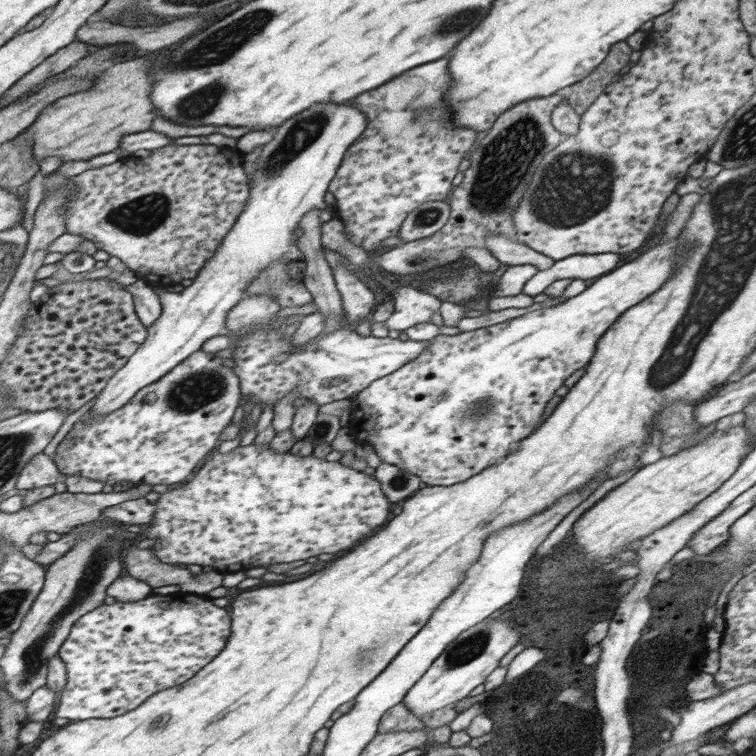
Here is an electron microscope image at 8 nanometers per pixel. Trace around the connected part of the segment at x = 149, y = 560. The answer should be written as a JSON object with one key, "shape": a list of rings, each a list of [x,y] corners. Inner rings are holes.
{"shape":[[[136,543],[129,545],[128,550],[124,552],[124,567],[128,568],[132,577],[148,583],[152,588],[178,584],[182,592],[194,594],[204,594],[214,588],[220,588],[224,580],[224,574],[216,574],[212,570],[194,578],[187,568],[184,570],[184,566],[160,562],[154,556],[152,548],[140,549]]]}

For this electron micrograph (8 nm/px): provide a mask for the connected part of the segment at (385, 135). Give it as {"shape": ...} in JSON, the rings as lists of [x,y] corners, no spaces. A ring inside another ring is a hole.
{"shape":[[[448,58],[421,64],[380,85],[380,88],[363,92],[349,101],[364,112],[368,126],[348,147],[327,190],[337,200],[334,209],[344,223],[346,237],[366,252],[378,248],[384,239],[398,236],[404,219],[422,203],[446,200],[454,188],[452,180],[458,174],[459,164],[467,161],[474,142],[477,142],[476,132],[452,126],[452,114],[442,102],[442,94],[450,82],[446,64]]]}

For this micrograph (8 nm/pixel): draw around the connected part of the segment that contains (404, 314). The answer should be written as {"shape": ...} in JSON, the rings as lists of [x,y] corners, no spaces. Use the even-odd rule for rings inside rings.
{"shape":[[[411,286],[398,287],[384,297],[395,302],[394,313],[384,321],[388,330],[405,331],[420,322],[432,322],[432,314],[441,307],[437,296]]]}

